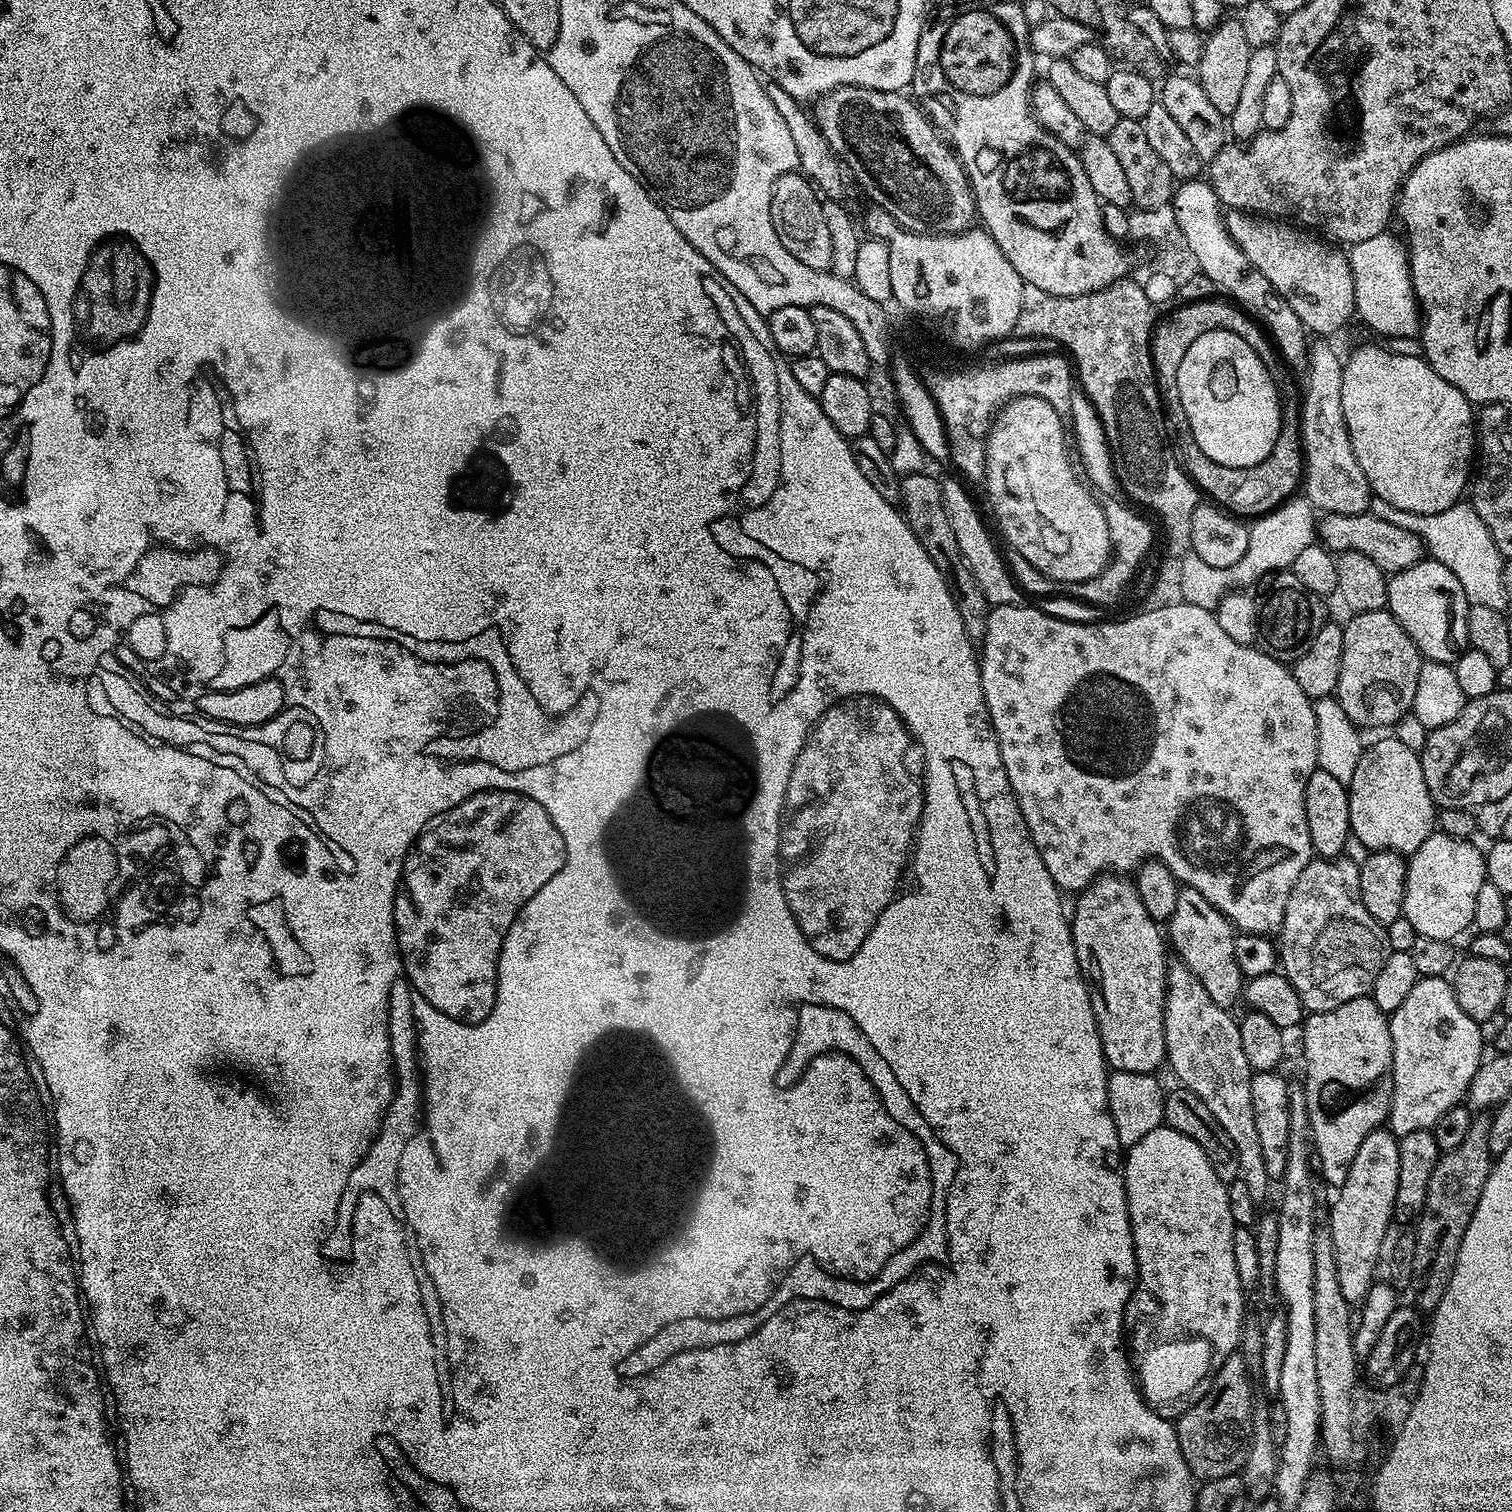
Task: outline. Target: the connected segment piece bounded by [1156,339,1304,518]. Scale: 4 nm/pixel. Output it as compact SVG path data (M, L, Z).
M1271 339L1264 344L1256 344L1256 353L1258 358L1262 358L1266 370L1276 384L1276 389L1280 391L1278 442L1272 453L1262 462L1258 462L1258 466L1227 468L1206 458L1198 442L1194 442L1194 434L1188 429L1186 414L1178 398L1178 380L1172 380L1172 372L1160 372L1156 376L1156 389L1160 391L1162 415L1166 421L1166 428L1170 433L1171 443L1174 445L1175 455L1184 471L1187 472L1188 479L1211 503L1223 508L1226 512L1231 512L1237 518L1259 518L1265 512L1277 508L1295 493L1292 492L1295 488L1297 491L1301 487L1304 475L1304 448L1300 445L1300 400L1297 381L1296 384L1292 381L1293 373L1276 351Z

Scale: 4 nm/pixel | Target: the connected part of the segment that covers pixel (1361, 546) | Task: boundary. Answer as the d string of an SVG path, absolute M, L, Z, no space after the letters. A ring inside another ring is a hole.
M1371 511L1357 516L1323 513L1318 520L1318 540L1333 554L1351 551L1366 554L1366 558L1370 558L1370 562L1376 563L1386 574L1405 572L1426 556L1424 543L1418 534L1414 534L1403 523L1391 524L1373 516Z

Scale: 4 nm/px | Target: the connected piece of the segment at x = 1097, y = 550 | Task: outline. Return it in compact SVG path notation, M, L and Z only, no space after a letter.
M1015 396L1009 400L997 412L992 427L988 429L988 439L984 441L982 481L983 487L988 487L992 512L1009 546L1032 567L1029 569L1055 580L1060 586L1093 580L1108 564L1112 554L1110 530L1106 526L1109 513L1100 509L1101 501L1089 491L1083 479L1080 481L1076 477L1072 460L1068 457L1068 444L1064 441L1064 426L1066 430L1065 421L1058 410L1054 410L1054 406L1042 398Z

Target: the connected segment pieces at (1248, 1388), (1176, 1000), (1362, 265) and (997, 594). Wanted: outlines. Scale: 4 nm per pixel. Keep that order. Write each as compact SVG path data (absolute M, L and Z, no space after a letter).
M1239 1351L1231 1352L1215 1369L1200 1399L1179 1413L1180 1420L1175 1421L1178 1446L1182 1446L1182 1458L1197 1481L1235 1476L1243 1469L1252 1434L1252 1384L1254 1388L1248 1361Z
M1176 958L1165 974L1164 1037L1168 1055L1166 1063L1177 1078L1186 1076L1246 1076L1250 1060L1242 1050L1237 1017L1218 1006L1210 993L1198 982L1198 974Z
M1388 235L1366 238L1366 242L1351 245L1347 253L1350 270L1354 274L1356 316L1364 319L1366 327L1373 328L1384 338L1416 336L1422 327L1422 313L1412 289L1408 249L1399 239L1396 241Z
M955 475L952 476L941 479L939 483L941 494L944 496L946 514L949 516L950 526L953 527L954 537L957 539L957 548L965 566L974 576L974 582L981 587L982 594L985 595L989 605L1021 603L1022 589L1017 577L1015 575L1012 577L1008 573L1008 568L1004 565L1004 560L1000 557L1000 552L996 549L996 544L992 541L992 536L988 533L979 510L972 505L967 490L963 488L965 485Z

